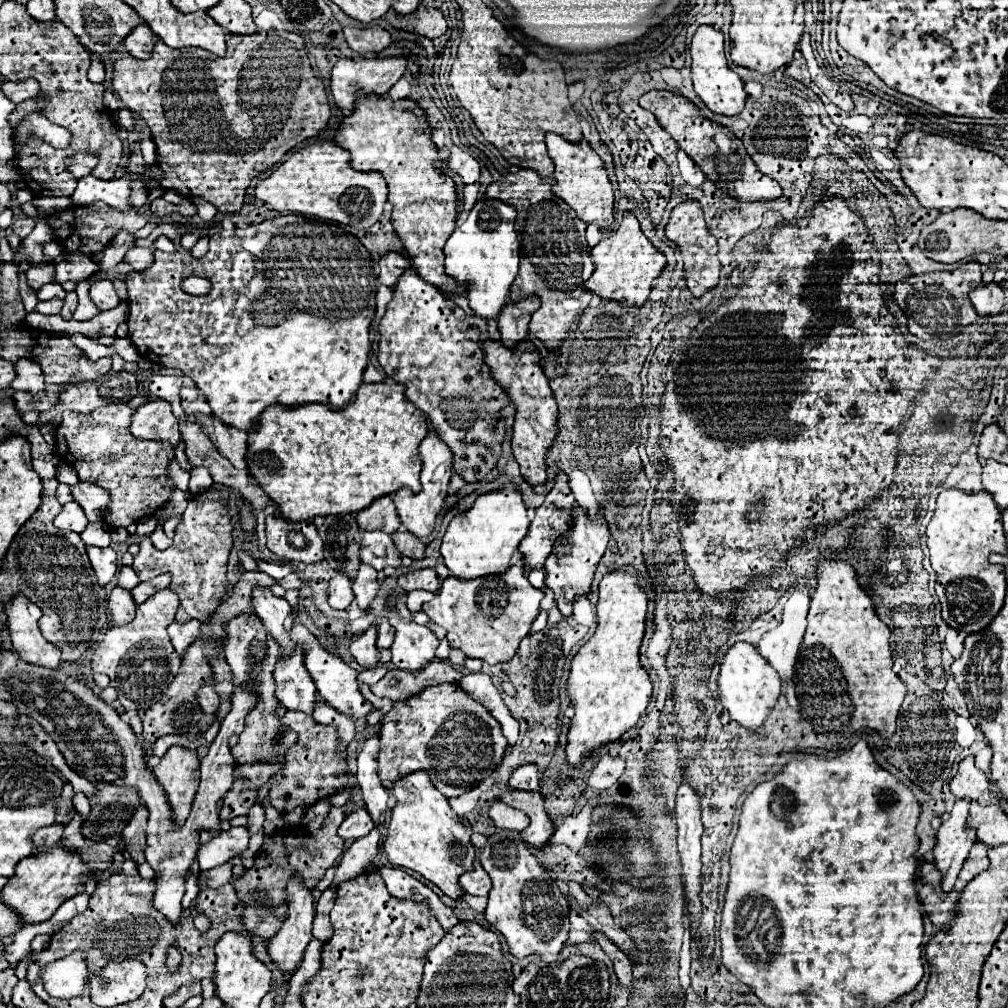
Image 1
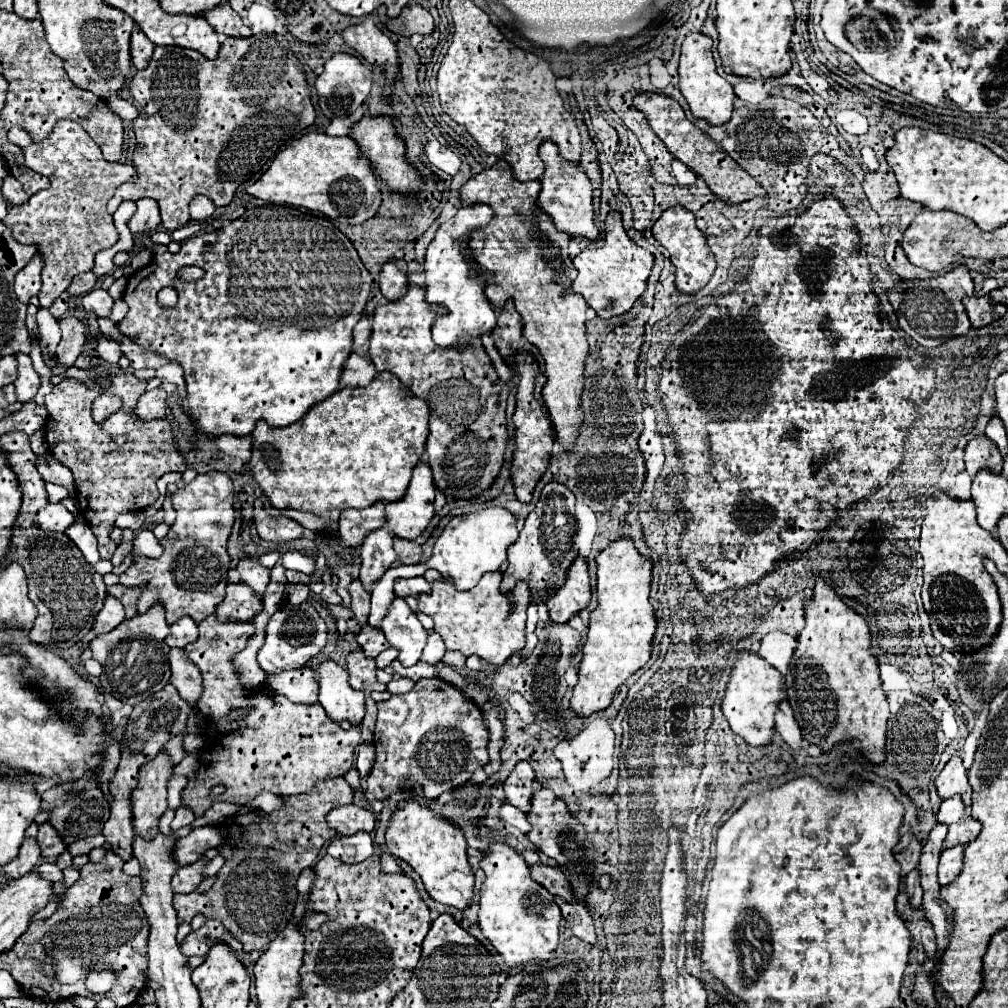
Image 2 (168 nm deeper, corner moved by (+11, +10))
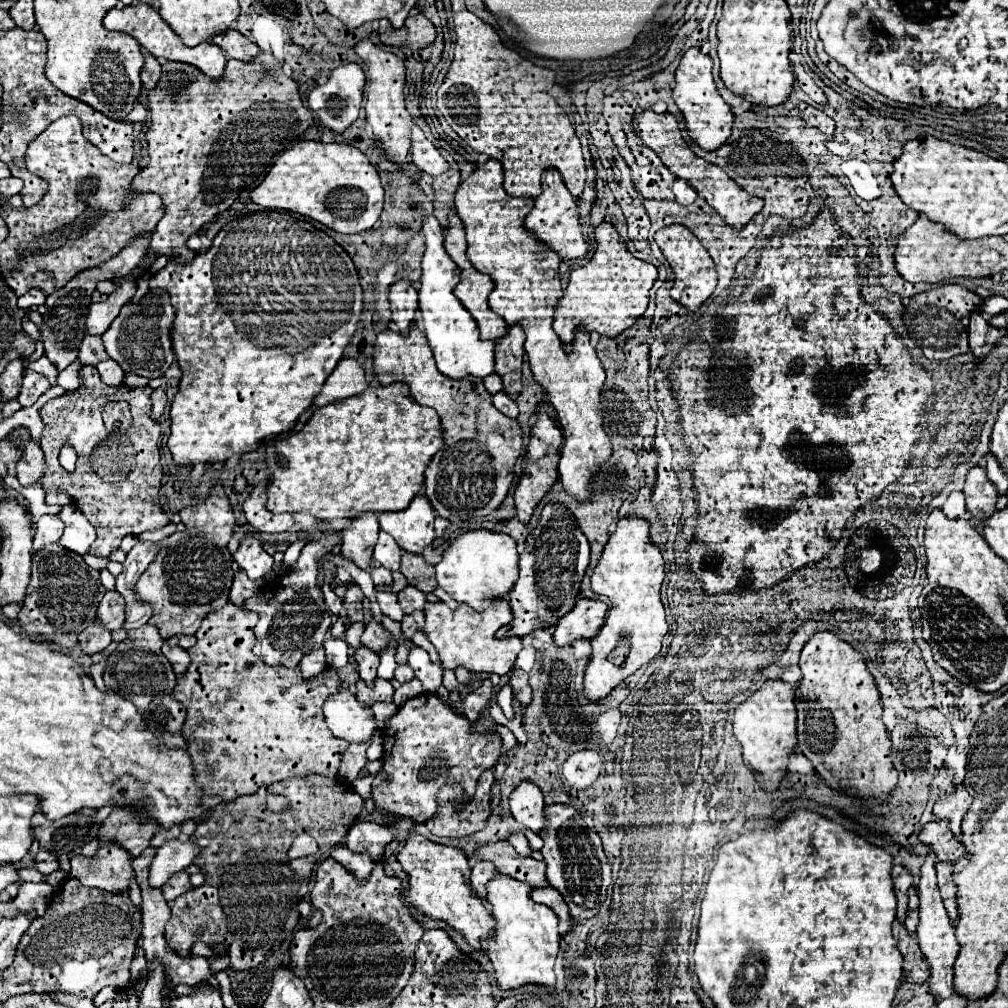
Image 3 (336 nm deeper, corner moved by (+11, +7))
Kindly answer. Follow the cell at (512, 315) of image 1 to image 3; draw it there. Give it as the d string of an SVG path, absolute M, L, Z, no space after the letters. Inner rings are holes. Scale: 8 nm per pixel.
M509 327L509 333L495 341L495 373L503 379L503 391L515 401L521 393L525 333L521 327Z

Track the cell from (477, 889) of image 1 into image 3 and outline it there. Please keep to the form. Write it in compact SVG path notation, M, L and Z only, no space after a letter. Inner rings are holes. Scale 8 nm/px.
M477 861L475 863L475 867L471 871L471 887L475 889L477 897L481 897L481 899L487 897L485 883L491 881L495 875L497 875L497 871L495 871L493 863L489 863L489 861Z

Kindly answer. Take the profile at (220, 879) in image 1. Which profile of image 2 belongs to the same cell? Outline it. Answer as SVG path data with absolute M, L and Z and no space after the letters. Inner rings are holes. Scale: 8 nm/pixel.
M199 858L193 864L181 866L173 876L173 892L183 892L183 894L193 892L197 884L203 880L203 870L207 864L209 864L207 858Z

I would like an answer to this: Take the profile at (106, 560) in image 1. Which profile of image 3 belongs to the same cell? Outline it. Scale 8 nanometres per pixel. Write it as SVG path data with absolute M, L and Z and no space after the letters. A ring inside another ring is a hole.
M65 505L57 513L61 521L65 523L65 531L59 539L61 547L85 555L95 541L95 527L85 519L85 515L75 507L75 505Z

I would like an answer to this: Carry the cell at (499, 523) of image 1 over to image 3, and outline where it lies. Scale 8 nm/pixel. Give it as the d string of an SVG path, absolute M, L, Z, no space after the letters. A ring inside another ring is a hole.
M487 529L469 531L449 545L443 553L443 561L435 565L435 569L441 589L445 589L457 603L465 603L473 611L483 611L491 601L505 599L519 579L517 543L503 533L493 533Z

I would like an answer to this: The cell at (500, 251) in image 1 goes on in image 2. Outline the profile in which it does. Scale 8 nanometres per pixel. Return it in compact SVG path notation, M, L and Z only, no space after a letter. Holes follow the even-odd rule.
M469 204L461 206L459 212L443 222L431 240L425 254L425 290L427 302L447 306L449 316L437 318L433 324L433 340L435 344L447 348L457 346L463 340L477 338L485 332L491 332L497 324L495 308L489 304L485 296L485 288L489 282L489 272L483 270L475 260L469 248L469 234L473 230L485 228L493 220L493 210L487 204ZM471 270L475 274L471 274Z

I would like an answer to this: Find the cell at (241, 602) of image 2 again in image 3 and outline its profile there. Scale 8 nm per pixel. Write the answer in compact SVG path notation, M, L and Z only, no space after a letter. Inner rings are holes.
M241 569L235 573L233 585L231 585L231 593L229 593L229 601L235 605L243 605L245 599L249 597L257 597L261 589L259 581L251 581Z

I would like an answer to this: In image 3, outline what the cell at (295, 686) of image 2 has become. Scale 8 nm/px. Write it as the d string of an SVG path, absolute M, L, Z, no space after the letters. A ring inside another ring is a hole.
M321 647L321 649L315 649L315 651L307 653L307 655L303 655L303 659L301 659L301 663L299 663L301 675L303 675L305 679L315 677L315 675L321 673L325 667L327 667L327 663L325 663L325 651L323 651L323 647Z

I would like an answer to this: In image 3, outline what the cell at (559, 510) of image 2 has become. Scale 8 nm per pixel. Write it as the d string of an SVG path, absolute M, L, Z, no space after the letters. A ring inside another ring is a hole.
M561 503L545 505L539 525L533 529L519 559L519 581L509 593L513 621L505 637L525 637L555 623L575 607L579 585L589 565L589 541L577 527L571 511Z

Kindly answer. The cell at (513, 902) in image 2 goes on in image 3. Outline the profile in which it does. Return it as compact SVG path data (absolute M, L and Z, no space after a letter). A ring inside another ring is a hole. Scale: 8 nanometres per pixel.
M495 875L495 879L487 883L487 901L489 901L491 913L495 917L495 937L487 941L485 953L493 963L497 987L505 991L505 989L517 989L523 985L541 985L547 991L553 991L555 989L553 967L555 967L555 959L559 953L559 941L561 941L559 927L557 927L559 925L557 915L549 907L539 905L531 899L531 887L527 883L515 881L507 875Z

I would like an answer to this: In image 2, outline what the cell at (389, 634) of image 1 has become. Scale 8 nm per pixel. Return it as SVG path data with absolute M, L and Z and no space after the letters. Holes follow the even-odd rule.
M369 624L361 628L361 632L357 634L357 642L363 648L365 656L371 656L371 658L379 656L383 650L389 648L389 644L387 644L381 628L373 628Z

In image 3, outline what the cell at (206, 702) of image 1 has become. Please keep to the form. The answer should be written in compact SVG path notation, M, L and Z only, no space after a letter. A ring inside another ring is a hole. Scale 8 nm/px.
M163 643L163 655L165 657L169 657L169 661L173 663L173 669L175 669L175 673L177 673L177 677L179 675L183 675L185 673L185 669L187 669L187 665L189 665L189 655L187 655L187 651L185 649L181 649L181 647L175 647L175 645L169 645L169 643Z

